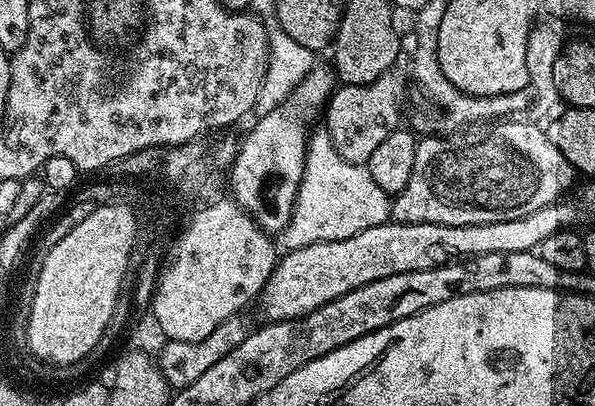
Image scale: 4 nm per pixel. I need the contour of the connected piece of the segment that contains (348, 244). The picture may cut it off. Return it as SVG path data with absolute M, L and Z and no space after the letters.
M568 201L550 203L529 217L517 217L513 221L478 223L477 225L437 225L436 223L397 223L388 221L373 225L373 229L361 229L345 241L325 241L317 245L305 245L296 251L287 251L276 262L269 281L259 294L257 308L268 323L289 321L313 313L321 305L341 297L369 281L381 281L381 277L393 277L397 273L409 273L421 269L433 269L437 265L463 259L477 253L521 253L535 251L549 233L570 228L579 211Z

